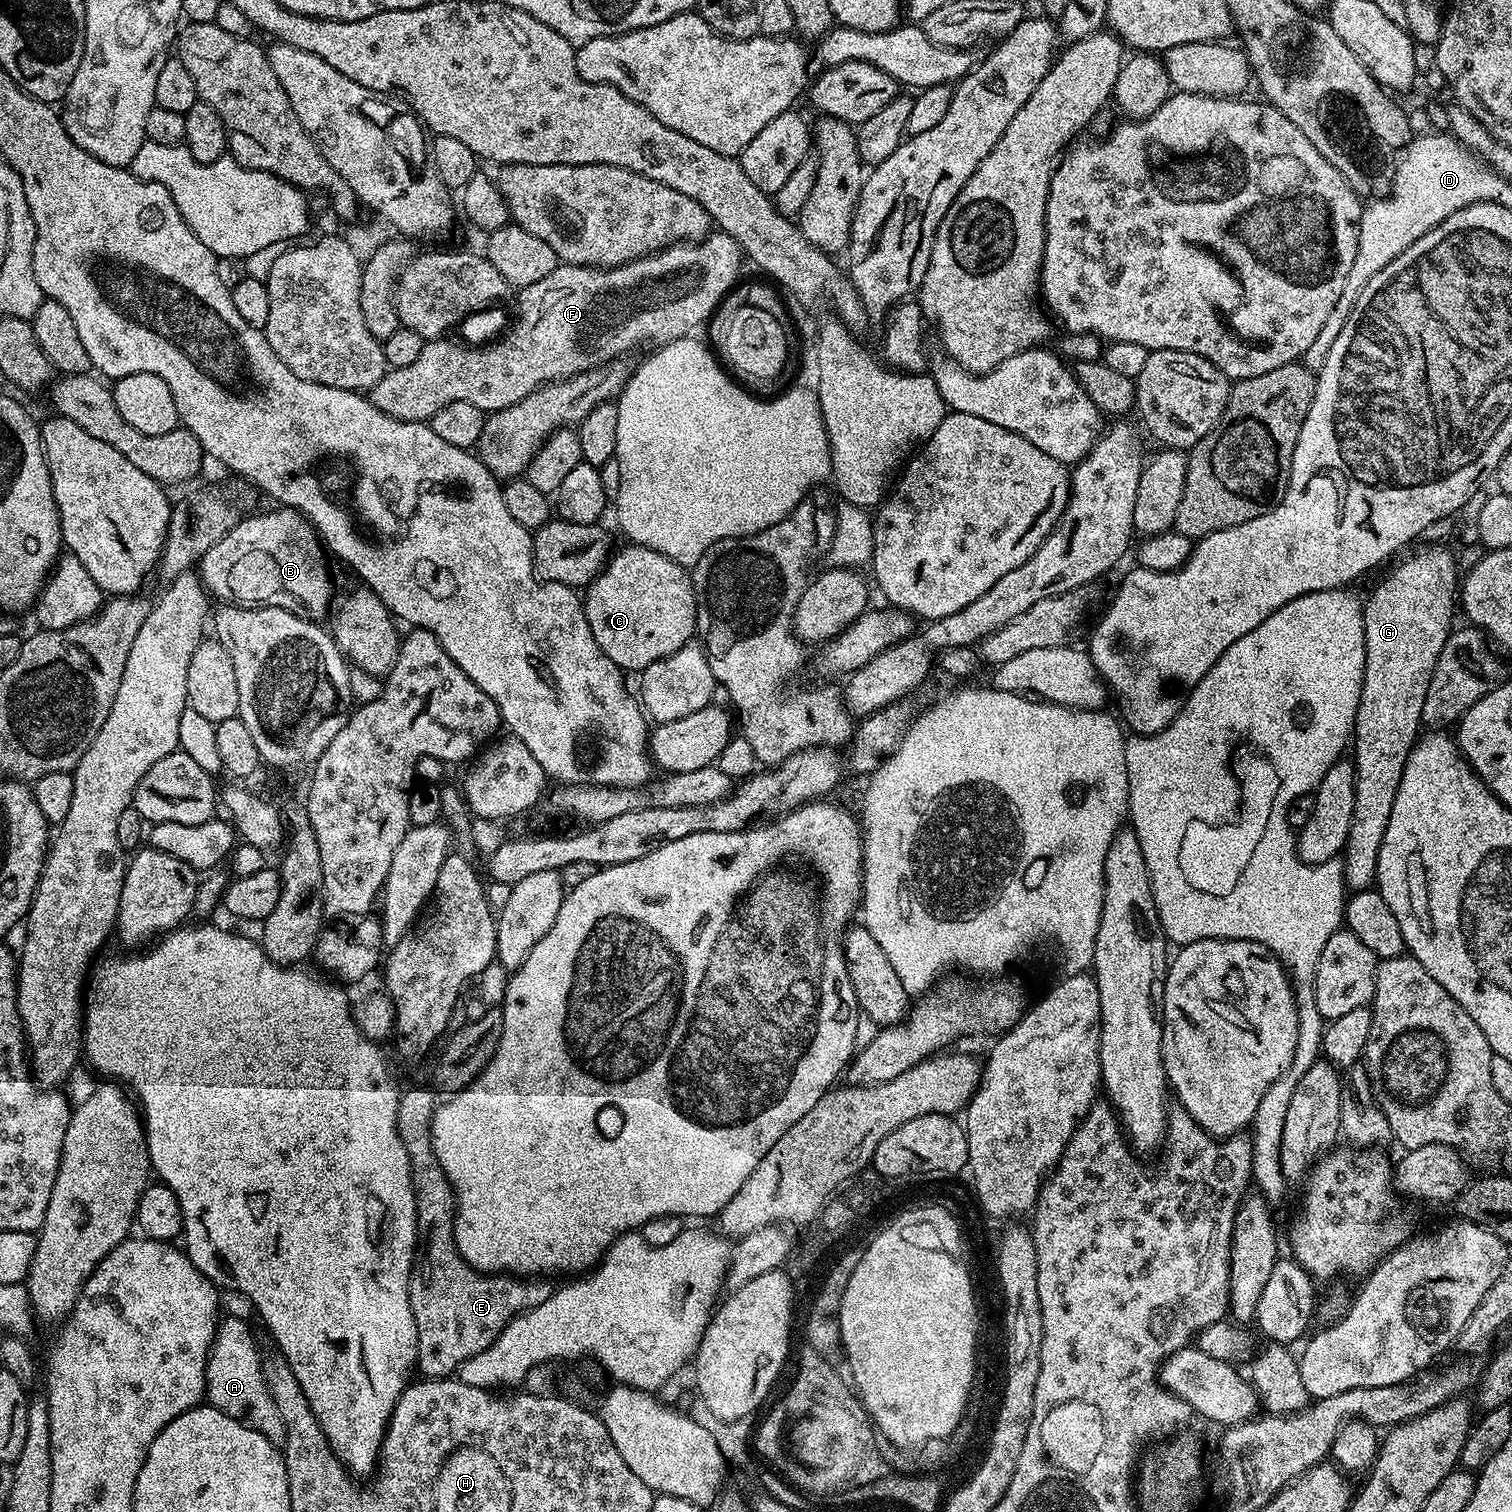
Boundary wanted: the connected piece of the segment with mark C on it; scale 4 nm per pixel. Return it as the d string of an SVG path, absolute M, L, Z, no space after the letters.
M627 547L613 551L603 570L587 585L582 603L602 654L622 670L636 674L650 662L674 654L697 635L696 595L689 569L649 548Z

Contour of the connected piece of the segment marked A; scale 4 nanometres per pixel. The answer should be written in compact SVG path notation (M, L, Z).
M225 1315L216 1325L216 1341L212 1344L212 1352L208 1355L208 1387L206 1389L206 1400L209 1405L222 1414L230 1414L238 1422L246 1427L258 1430L272 1444L283 1445L288 1431L282 1426L282 1414L278 1414L278 1406L274 1406L274 1398L270 1398L270 1390L266 1386L266 1378L262 1378L262 1348L256 1345L256 1336L252 1328L244 1320L236 1316Z

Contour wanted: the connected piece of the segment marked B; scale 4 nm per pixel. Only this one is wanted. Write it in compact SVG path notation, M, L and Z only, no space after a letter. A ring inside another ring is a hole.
M280 506L275 510L277 512L264 512L261 516L245 515L240 523L234 526L234 530L214 542L214 546L206 550L198 565L200 581L207 588L209 597L216 599L217 596L220 602L228 606L281 608L313 622L323 621L323 616L329 615L328 607L332 604L332 580L328 577L327 566L320 561L321 549L318 547L314 529L308 518L295 512L293 508Z

